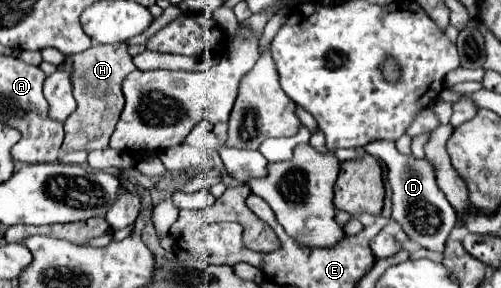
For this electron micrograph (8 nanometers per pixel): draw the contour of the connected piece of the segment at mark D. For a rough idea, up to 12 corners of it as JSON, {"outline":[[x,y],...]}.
{"outline":[[395,142],[367,144],[389,168],[391,218],[427,250],[443,252],[457,212],[433,162]]}

